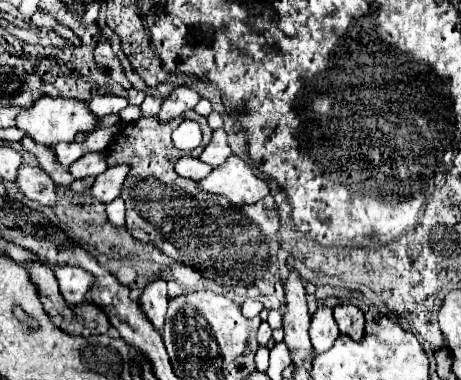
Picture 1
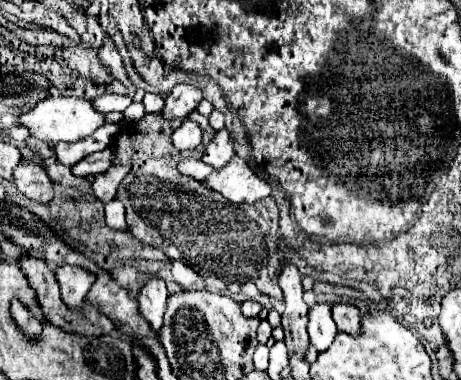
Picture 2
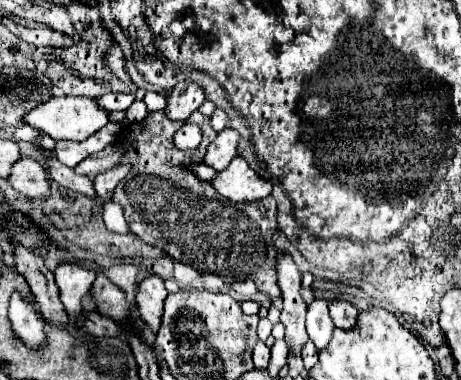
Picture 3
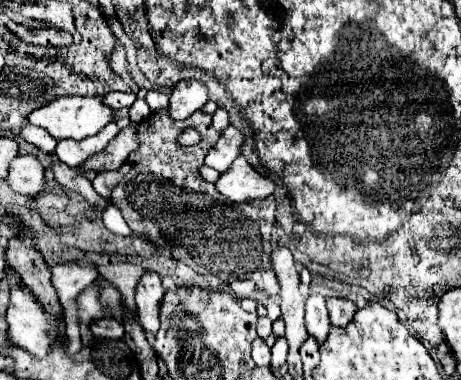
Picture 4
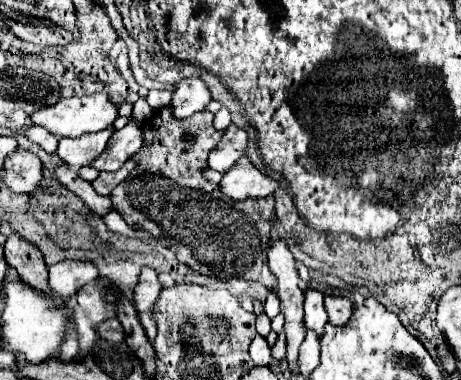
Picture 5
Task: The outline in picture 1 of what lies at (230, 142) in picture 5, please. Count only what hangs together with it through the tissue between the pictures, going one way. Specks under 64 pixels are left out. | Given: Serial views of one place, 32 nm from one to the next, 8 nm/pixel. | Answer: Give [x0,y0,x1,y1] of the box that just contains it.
[200,128,232,168]

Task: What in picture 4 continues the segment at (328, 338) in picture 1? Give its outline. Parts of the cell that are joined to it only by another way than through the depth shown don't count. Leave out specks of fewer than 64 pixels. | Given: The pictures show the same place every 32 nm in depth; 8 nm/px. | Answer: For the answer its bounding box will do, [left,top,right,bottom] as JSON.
[306,294,330,344]

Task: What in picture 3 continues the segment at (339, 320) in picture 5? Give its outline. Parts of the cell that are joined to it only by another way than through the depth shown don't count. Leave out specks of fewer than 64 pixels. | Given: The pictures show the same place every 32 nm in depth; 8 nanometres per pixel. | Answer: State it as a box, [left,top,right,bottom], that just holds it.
[328,298,358,330]

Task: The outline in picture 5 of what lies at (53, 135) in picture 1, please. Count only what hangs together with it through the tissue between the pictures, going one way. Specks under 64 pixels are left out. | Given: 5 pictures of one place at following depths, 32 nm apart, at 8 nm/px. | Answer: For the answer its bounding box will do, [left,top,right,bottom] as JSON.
[32,92,118,138]

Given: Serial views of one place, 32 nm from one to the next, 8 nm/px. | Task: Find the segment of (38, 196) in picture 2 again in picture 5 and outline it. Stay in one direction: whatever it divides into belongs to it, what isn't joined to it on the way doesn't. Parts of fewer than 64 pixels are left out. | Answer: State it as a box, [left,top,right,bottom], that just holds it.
[2,146,42,194]

